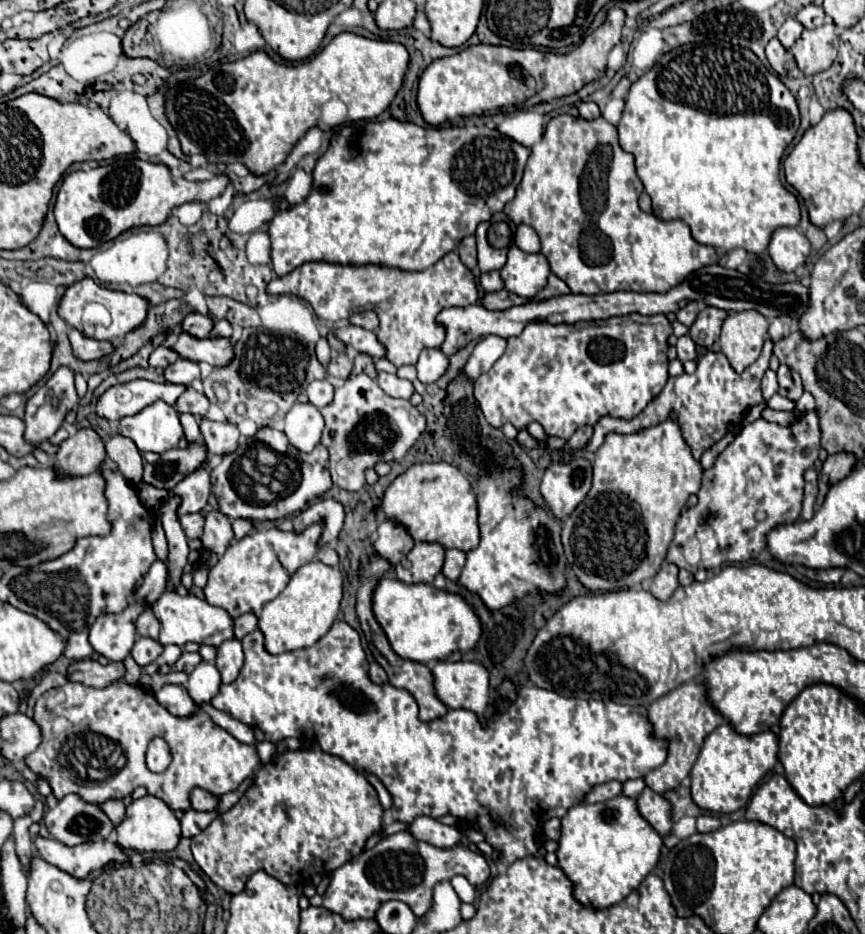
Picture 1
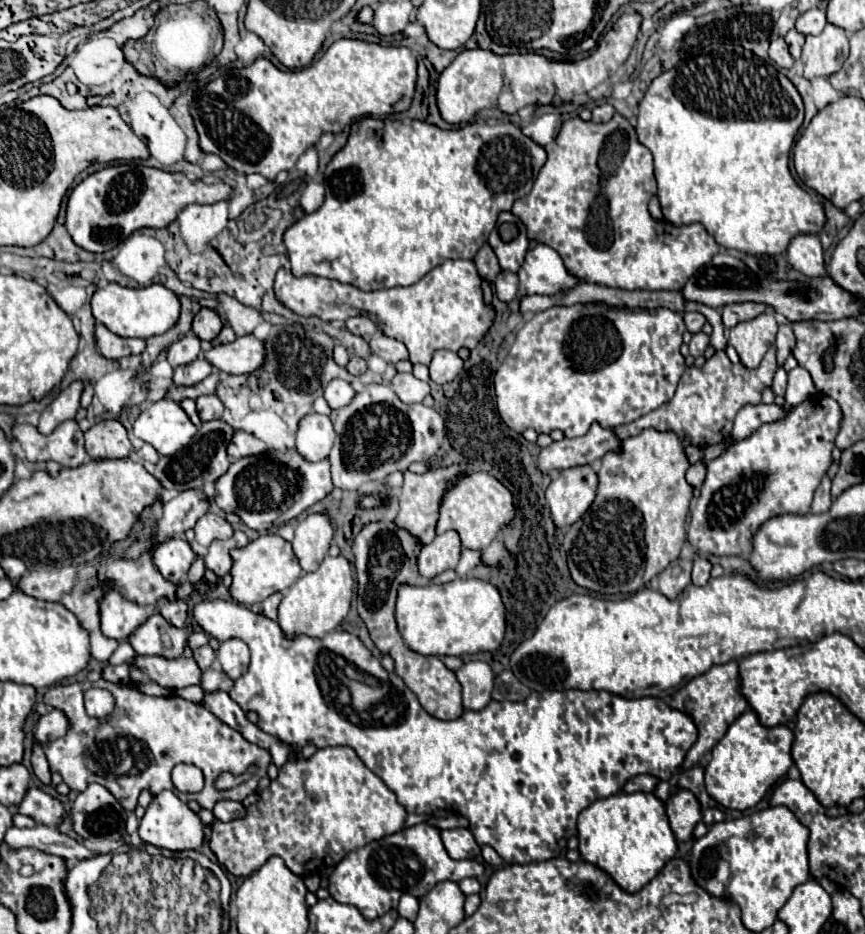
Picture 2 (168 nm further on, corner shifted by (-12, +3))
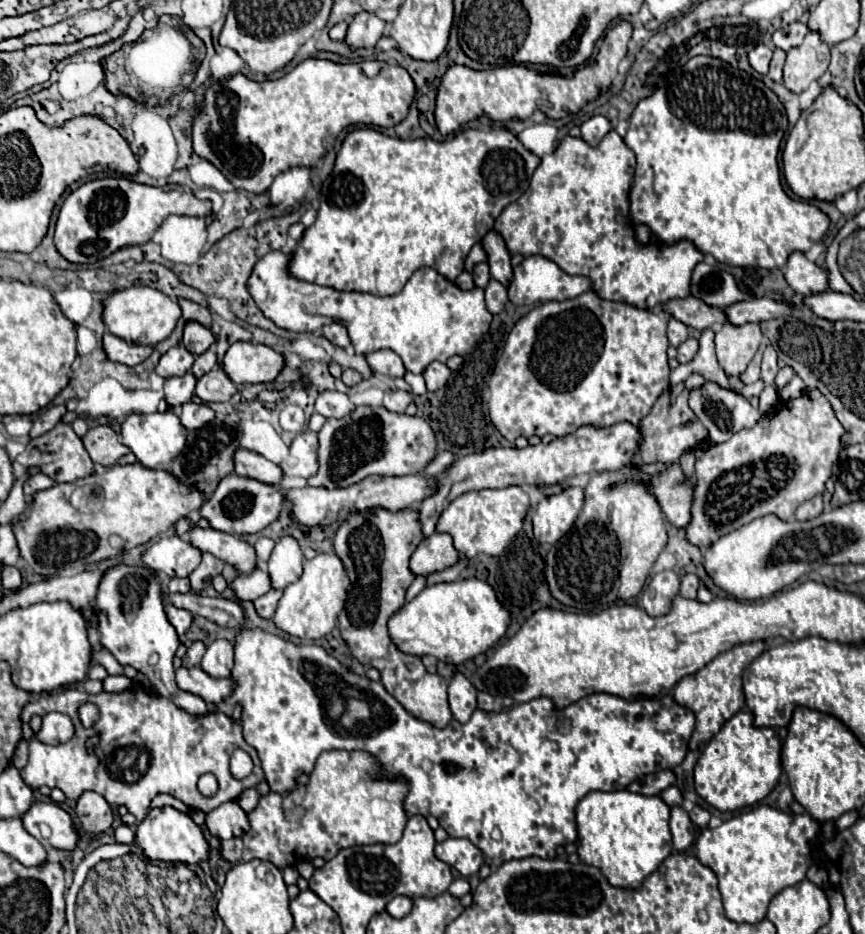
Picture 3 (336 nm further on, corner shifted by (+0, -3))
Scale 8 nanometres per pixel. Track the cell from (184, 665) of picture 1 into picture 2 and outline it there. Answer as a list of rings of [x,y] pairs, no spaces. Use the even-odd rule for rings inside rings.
[[[201,646],[201,648],[193,650],[193,658],[201,666],[201,670],[205,670],[205,668],[215,664],[215,652],[213,652],[211,646]]]

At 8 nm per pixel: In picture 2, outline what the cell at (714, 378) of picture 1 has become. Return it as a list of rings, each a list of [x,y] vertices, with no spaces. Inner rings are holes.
[[[775,346],[769,348],[763,362],[753,370],[745,368],[741,362],[733,364],[723,350],[717,350],[701,368],[691,366],[683,372],[673,400],[669,400],[667,404],[659,406],[657,410],[645,414],[643,418],[639,418],[631,424],[621,424],[621,426],[613,428],[613,432],[617,438],[625,440],[629,436],[637,436],[645,428],[673,430],[683,438],[685,446],[689,442],[693,442],[701,448],[725,442],[731,436],[733,418],[735,418],[737,410],[741,410],[747,404],[761,404],[761,394],[765,388],[771,386],[775,370],[777,370]],[[685,436],[689,436],[689,440],[685,440]]]

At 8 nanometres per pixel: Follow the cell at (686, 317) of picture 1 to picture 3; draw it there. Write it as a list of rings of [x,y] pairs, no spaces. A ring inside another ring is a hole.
[[[669,320],[669,326],[667,326],[667,338],[669,338],[669,344],[673,348],[677,348],[681,342],[685,342],[689,338],[689,328],[679,322],[679,320]]]

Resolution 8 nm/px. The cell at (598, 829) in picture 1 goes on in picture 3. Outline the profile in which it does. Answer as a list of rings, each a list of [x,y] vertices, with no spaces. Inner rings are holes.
[[[629,790],[619,792],[589,792],[577,806],[577,848],[581,862],[597,866],[611,886],[637,888],[659,864],[671,854],[673,840],[669,832],[669,812],[671,808],[659,796],[641,796]]]

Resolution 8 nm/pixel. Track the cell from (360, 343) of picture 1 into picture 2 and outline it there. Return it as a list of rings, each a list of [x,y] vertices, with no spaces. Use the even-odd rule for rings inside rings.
[[[377,334],[369,340],[369,346],[373,350],[373,354],[381,356],[383,360],[391,362],[391,364],[397,364],[399,360],[405,360],[407,358],[407,348],[405,344],[401,344],[399,340],[395,338],[389,338],[385,334]]]

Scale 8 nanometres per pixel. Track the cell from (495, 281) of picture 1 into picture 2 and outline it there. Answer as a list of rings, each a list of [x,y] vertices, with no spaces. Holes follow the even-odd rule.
[[[499,272],[497,278],[495,278],[495,292],[499,296],[499,300],[503,302],[511,302],[515,296],[517,296],[517,274],[513,272]]]

